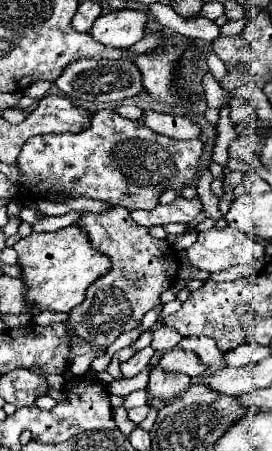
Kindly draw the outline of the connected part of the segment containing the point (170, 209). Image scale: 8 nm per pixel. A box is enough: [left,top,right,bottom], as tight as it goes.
[132,197,202,227]

